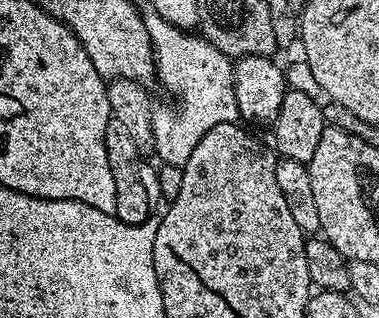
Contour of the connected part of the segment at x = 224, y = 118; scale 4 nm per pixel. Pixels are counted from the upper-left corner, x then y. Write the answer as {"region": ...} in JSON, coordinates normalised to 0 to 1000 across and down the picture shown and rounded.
{"region":[[[459,110],[404,119],[412,170],[412,242],[449,292],[470,302],[470,333],[417,330],[401,371],[404,478],[427,519],[488,519],[507,462],[538,437],[559,399],[631,377],[617,283],[617,211],[609,182],[559,148],[530,110]]]}

